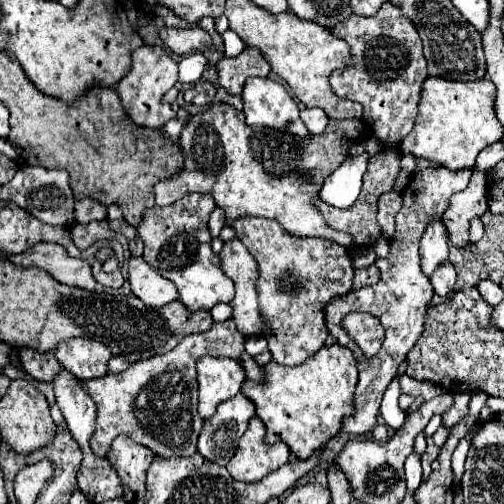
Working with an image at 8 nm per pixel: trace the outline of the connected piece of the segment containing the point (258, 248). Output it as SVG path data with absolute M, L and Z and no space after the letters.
M237 218L237 222L233 222L231 228L235 230L235 238L239 238L257 260L259 278L255 288L259 294L259 308L265 318L265 338L269 344L269 352L273 354L277 364L285 364L285 366L303 364L309 356L313 356L323 346L329 334L325 326L325 314L321 312L323 304L351 290L353 266L351 266L349 252L343 246L323 238L289 236L281 228L281 224L277 224L277 220L269 220L269 218Z

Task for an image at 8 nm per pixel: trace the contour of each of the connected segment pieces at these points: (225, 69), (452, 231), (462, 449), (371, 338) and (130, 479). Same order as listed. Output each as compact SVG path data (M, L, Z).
M245 48L235 58L221 58L217 64L217 82L229 94L241 94L243 84L251 76L267 76L271 72L269 62L257 48Z
M473 170L473 178L463 192L457 192L445 210L443 224L447 228L449 240L457 248L469 244L469 220L481 218L487 210L487 178L485 172Z
M477 425L475 428L463 438L456 449L454 450L451 458L451 468L455 481L460 481L464 473L464 464L468 450L471 446L471 440L475 434L479 431L480 426Z
M363 312L347 314L341 322L341 328L347 332L351 340L357 342L357 346L363 350L365 356L377 354L377 350L383 344L385 330L377 322L377 318L371 318L369 314L363 314Z
M121 434L113 440L107 460L117 470L121 484L123 484L123 498L127 502L135 502L145 496L145 474L151 466L155 454L131 440L129 436Z

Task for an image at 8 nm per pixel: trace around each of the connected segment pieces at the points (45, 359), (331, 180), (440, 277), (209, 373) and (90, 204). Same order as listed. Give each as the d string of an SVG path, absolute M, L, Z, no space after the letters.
M21 348L19 358L21 358L27 374L31 374L33 378L43 380L43 382L53 382L55 374L61 370L61 364L57 362L53 352L41 354L41 352L35 352L29 348Z
M349 156L323 184L319 190L319 196L323 202L337 206L337 208L349 208L363 186L363 174L367 172L369 156Z
M443 262L433 274L431 274L431 284L433 284L433 290L435 290L435 294L437 296L441 296L441 298L445 298L447 294L451 294L453 292L453 288L455 288L455 268L453 268L453 264L451 262Z
M203 356L197 360L199 414L207 420L223 400L233 398L245 382L245 372L237 360Z
M83 198L75 202L75 220L83 226L93 220L105 220L105 216L107 216L107 208L93 198Z

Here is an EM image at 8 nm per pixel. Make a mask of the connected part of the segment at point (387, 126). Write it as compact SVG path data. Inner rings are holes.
M385 2L373 16L349 16L345 22L331 28L331 32L351 46L355 64L331 74L333 92L341 98L363 104L363 118L371 126L373 136L385 146L395 146L405 138L417 118L421 100L421 84L427 78L421 38L411 20L401 14L397 6Z

